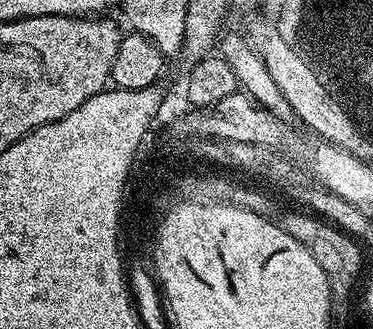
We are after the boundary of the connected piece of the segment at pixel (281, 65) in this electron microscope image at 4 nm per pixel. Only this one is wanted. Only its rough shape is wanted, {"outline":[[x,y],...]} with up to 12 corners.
{"outline":[[271,35],[267,73],[294,117],[339,149],[357,134],[321,88],[317,68],[300,65]]}

